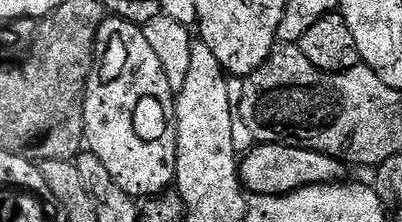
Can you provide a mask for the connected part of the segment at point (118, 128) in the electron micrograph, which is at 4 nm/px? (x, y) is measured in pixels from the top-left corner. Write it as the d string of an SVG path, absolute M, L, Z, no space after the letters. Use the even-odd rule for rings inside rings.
M109 16L96 36L96 55L84 96L84 140L87 152L102 159L114 183L137 199L161 196L176 180L176 99L158 55L150 47L143 28L121 17Z

